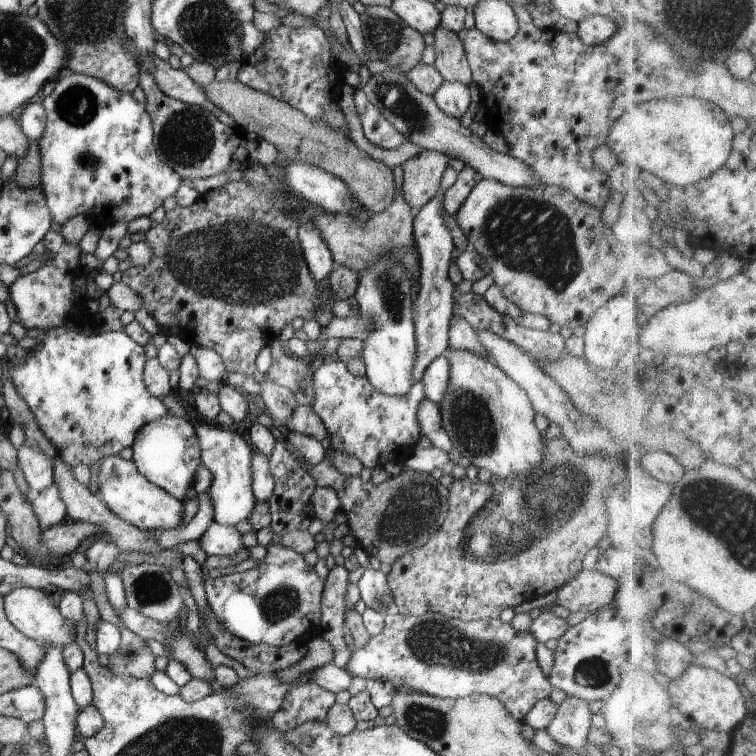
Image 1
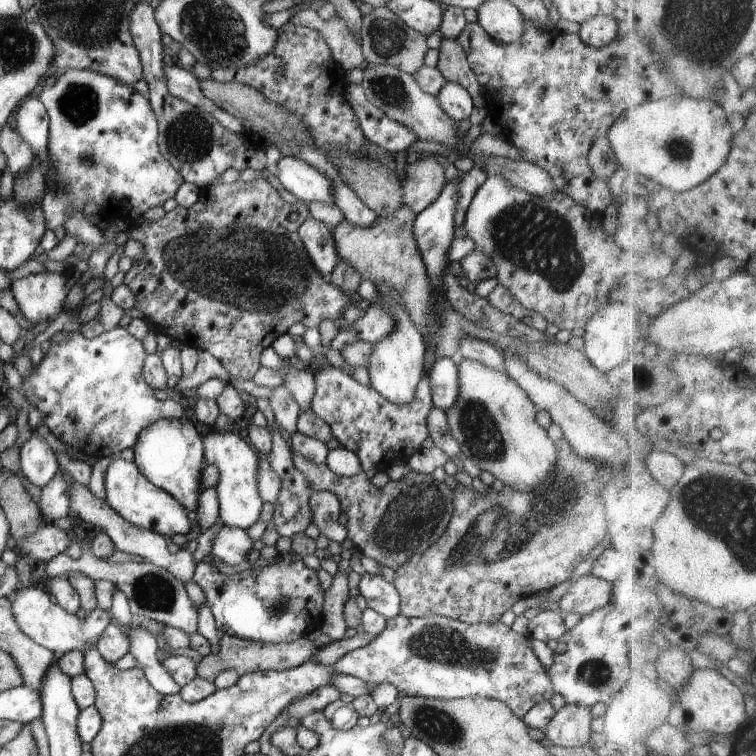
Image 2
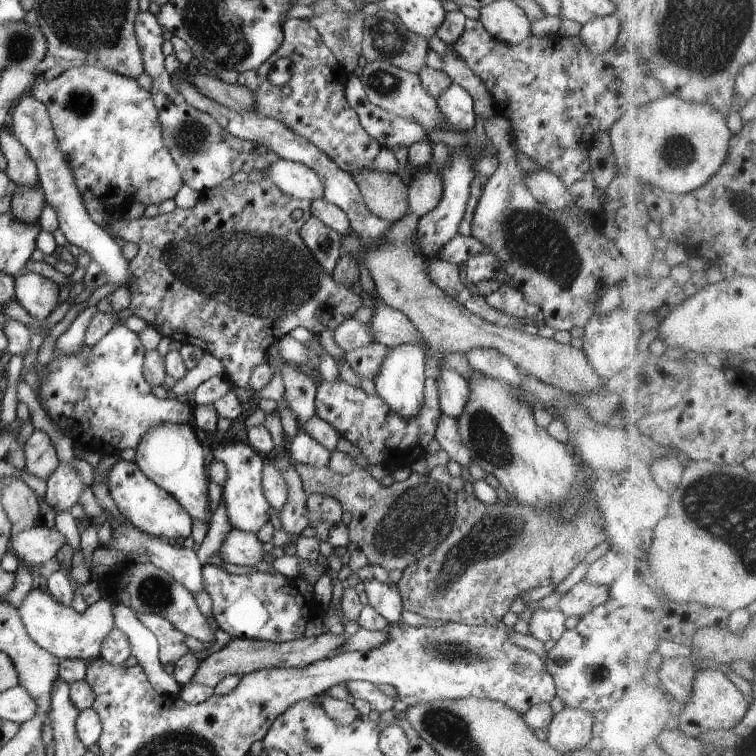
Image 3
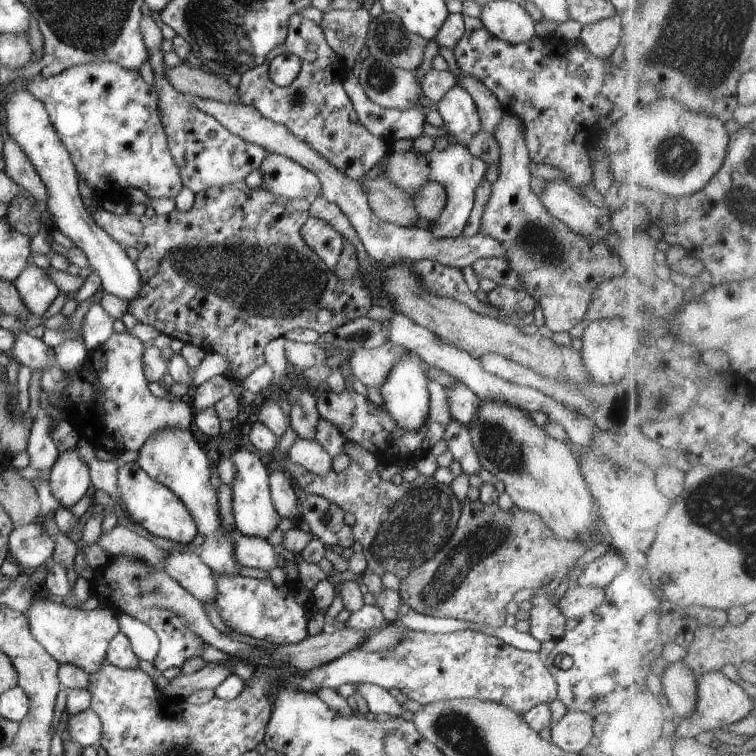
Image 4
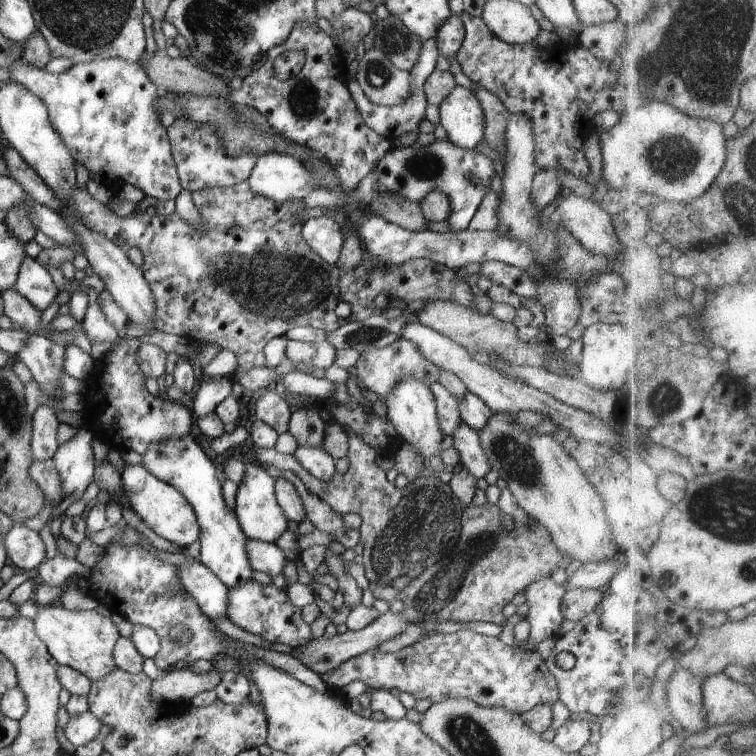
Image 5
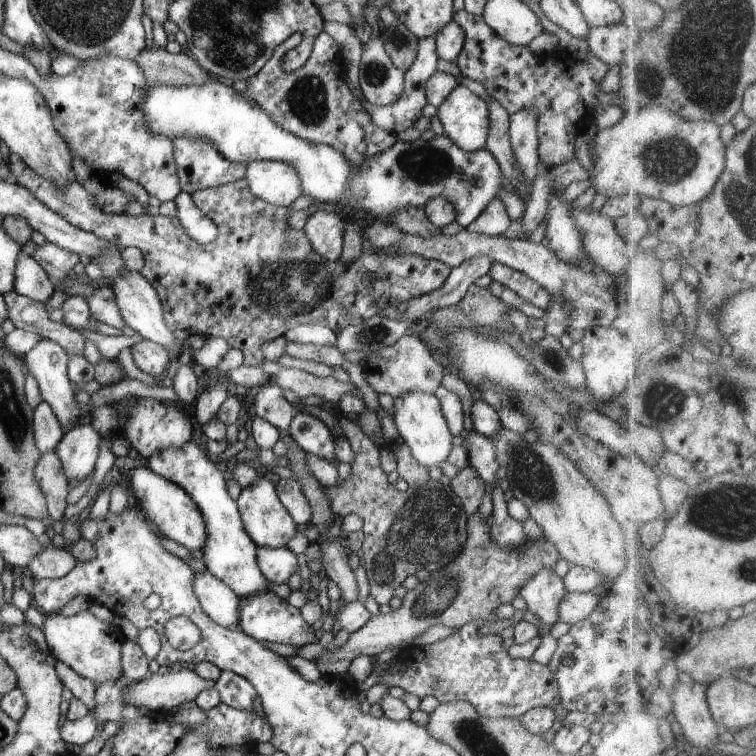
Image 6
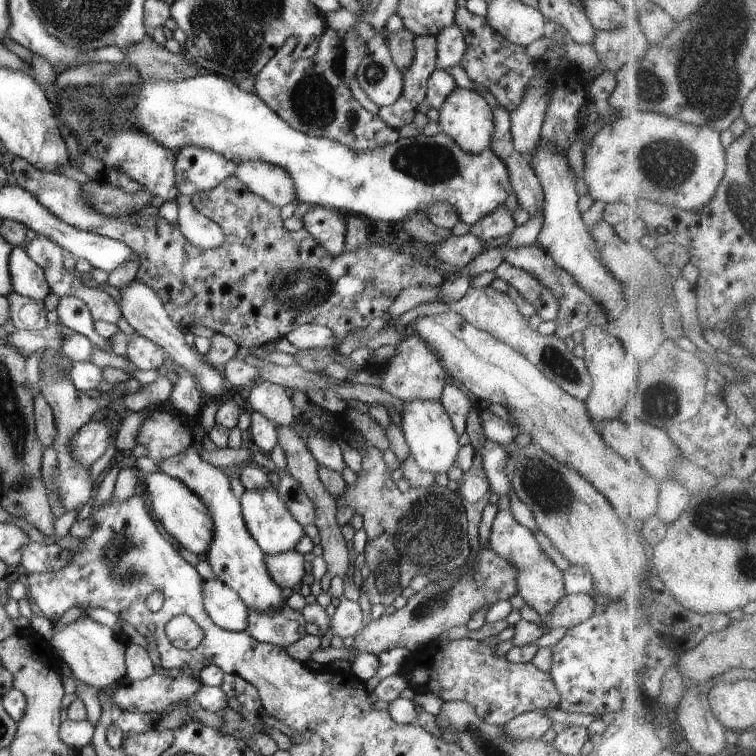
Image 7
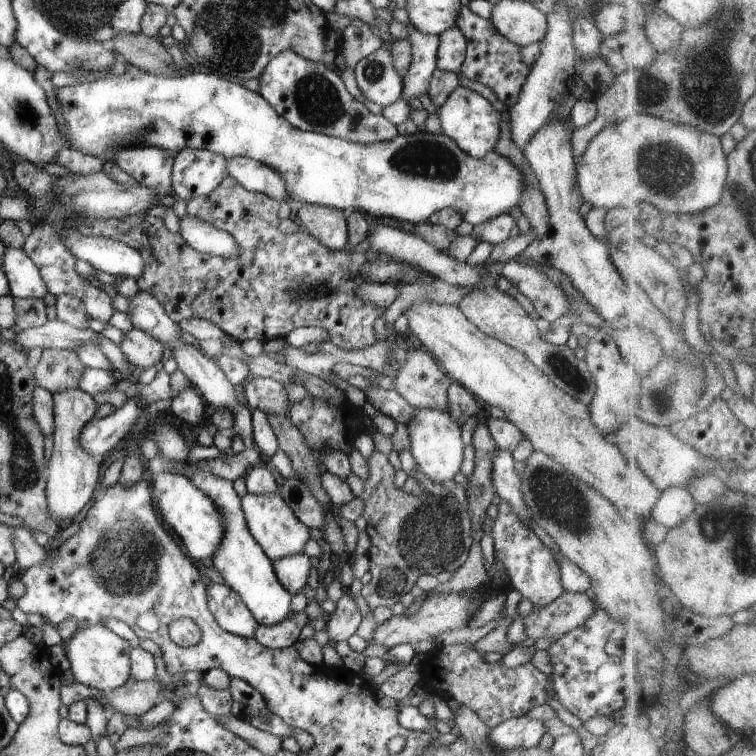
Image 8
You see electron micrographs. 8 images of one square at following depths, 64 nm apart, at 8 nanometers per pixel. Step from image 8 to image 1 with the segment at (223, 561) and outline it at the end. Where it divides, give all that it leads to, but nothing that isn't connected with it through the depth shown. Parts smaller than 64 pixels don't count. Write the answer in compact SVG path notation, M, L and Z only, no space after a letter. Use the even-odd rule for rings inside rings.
M173 415L156 418L136 432L132 444L132 462L154 486L161 488L184 503L192 497L192 482L202 465L200 443L189 419Z

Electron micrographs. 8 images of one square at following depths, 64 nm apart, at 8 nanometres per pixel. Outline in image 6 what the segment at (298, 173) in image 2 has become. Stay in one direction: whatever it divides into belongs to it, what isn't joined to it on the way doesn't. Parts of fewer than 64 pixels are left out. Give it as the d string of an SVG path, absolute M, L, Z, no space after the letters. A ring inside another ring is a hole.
M282 160L250 161L244 179L254 196L276 206L290 206L304 194L296 168Z

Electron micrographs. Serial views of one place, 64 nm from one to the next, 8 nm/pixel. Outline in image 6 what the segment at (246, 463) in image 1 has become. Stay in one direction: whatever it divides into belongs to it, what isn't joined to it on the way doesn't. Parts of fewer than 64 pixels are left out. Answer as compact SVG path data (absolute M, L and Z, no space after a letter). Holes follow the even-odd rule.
M266 473L260 475L256 482L252 482L252 486L242 488L236 502L238 503L244 530L257 546L284 548L296 536L296 532L299 532L296 528L297 524L280 502L275 484L266 477Z

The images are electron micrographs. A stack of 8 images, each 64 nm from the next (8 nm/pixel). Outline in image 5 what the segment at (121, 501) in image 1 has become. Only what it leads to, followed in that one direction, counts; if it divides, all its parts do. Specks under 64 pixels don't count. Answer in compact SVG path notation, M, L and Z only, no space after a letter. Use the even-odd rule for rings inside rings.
M128 464L121 473L120 480L124 490L123 495L128 500L130 508L146 526L152 528L155 534L185 549L200 538L200 526L196 514L188 504L188 500L174 486L152 476L141 464Z

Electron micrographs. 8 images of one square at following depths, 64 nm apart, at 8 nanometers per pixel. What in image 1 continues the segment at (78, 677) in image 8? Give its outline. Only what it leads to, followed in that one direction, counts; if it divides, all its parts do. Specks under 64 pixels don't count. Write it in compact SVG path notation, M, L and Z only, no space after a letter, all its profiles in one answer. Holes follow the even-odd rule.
M34 587L14 588L12 592L4 594L4 612L8 622L12 623L20 632L23 632L28 638L35 640L37 643L52 644L52 646L68 646L70 642L74 642L74 634L76 634L74 624L70 624L68 620L64 620L64 616L60 614L58 607L50 604L48 596L41 590Z

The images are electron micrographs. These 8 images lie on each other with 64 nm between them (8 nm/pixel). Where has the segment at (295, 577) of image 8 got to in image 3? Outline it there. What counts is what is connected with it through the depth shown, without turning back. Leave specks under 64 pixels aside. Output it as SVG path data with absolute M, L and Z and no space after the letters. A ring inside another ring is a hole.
M232 527L217 554L228 564L254 566L264 560L266 550L255 534Z

